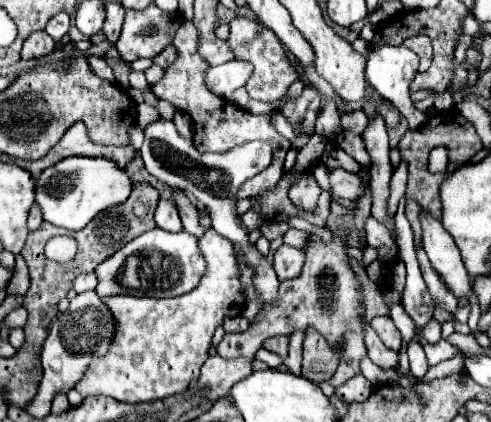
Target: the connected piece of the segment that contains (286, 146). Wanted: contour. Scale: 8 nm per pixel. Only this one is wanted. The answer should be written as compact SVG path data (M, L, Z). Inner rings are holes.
M184 22L180 26L180 30L176 32L176 36L172 38L172 46L176 48L176 60L166 68L164 76L160 82L152 84L150 90L158 96L168 100L172 106L176 106L182 112L188 112L194 120L194 146L200 152L226 152L238 144L244 142L252 142L252 140L264 140L272 144L272 152L274 152L274 160L272 164L262 170L260 174L256 174L254 178L250 178L248 182L244 182L244 186L240 186L238 190L238 198L252 198L254 194L274 188L280 174L282 174L282 164L284 164L284 156L290 150L290 142L280 136L272 124L272 114L252 114L240 106L236 106L230 100L224 100L220 96L214 96L206 86L204 86L204 70L208 68L208 62L202 60L202 56L196 50L196 28L192 22Z

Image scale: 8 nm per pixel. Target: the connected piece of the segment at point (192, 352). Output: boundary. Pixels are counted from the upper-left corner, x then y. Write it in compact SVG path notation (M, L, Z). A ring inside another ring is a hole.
M210 228L198 240L198 248L206 260L206 272L192 294L166 300L134 296L104 298L104 304L118 322L116 336L108 354L94 360L76 384L82 396L102 394L120 402L152 402L184 392L190 380L200 376L216 326L222 324L224 316L238 316L242 312L244 294L236 274L238 266L232 244Z

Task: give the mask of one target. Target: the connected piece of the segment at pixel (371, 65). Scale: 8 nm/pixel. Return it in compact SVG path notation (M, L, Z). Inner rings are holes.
M382 46L382 48L372 48L368 52L368 62L366 62L366 80L378 90L380 96L384 96L386 100L390 100L398 110L400 114L408 120L408 126L410 128L418 128L426 122L426 114L420 112L414 102L410 100L410 92L408 92L408 86L410 82L414 80L418 72L418 56L406 48L406 46Z

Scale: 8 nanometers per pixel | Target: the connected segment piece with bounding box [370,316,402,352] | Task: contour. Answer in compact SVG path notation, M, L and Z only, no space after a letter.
M376 316L370 324L372 324L372 328L376 330L376 334L380 336L380 340L384 342L386 348L390 348L390 350L394 350L394 352L398 352L398 350L402 348L402 336L400 336L400 332L396 330L396 326L392 324L390 316Z

